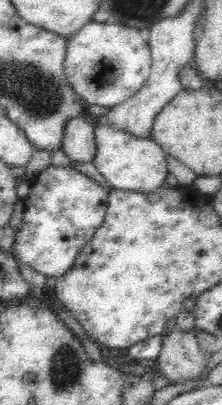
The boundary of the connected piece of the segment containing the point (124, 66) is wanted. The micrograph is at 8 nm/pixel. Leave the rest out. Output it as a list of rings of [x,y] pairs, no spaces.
[[[98,18],[98,22],[88,22],[82,30],[78,30],[67,39],[64,75],[68,85],[85,105],[113,107],[134,96],[140,87],[144,86],[151,73],[151,64],[149,44],[136,28],[128,28],[124,24],[104,24],[102,18]]]

